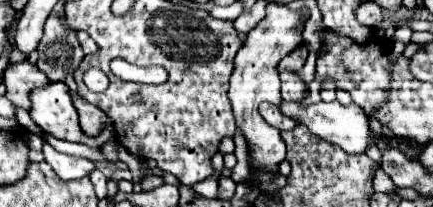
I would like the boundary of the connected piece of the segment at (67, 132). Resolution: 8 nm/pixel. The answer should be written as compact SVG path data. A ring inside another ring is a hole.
M51 82L45 88L39 88L31 94L31 118L33 122L47 134L67 140L79 142L91 148L99 148L101 144L113 138L111 130L103 130L103 136L87 136L79 126L79 114L71 102L69 88L63 82Z

